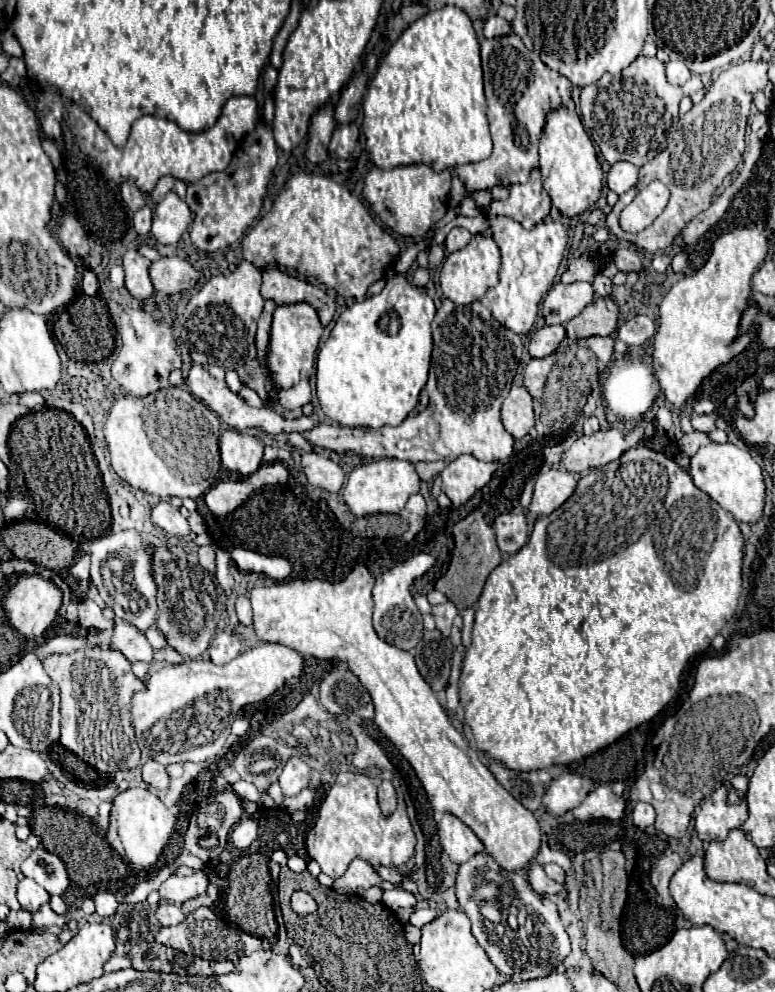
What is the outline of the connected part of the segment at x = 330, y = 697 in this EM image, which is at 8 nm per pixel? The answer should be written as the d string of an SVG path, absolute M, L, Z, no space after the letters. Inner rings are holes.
M336 666L322 680L320 702L332 714L356 714L360 718L374 718L370 694L346 666Z

